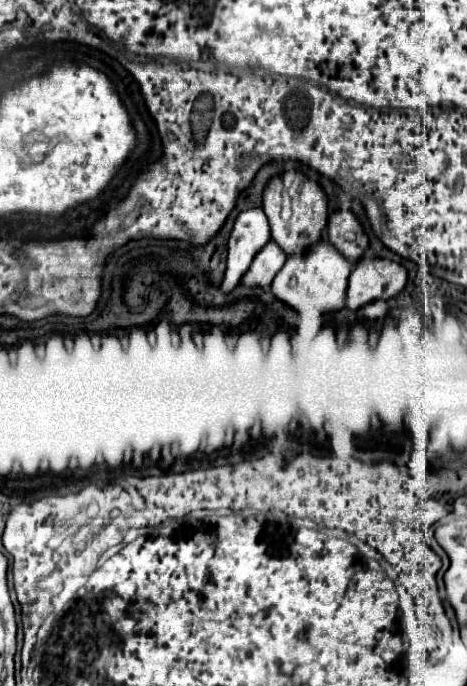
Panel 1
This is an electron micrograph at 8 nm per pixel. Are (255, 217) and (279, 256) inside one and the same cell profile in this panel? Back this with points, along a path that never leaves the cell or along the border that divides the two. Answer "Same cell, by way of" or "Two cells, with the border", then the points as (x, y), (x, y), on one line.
Two cells, with the border (251, 262), (253, 261), (254, 254), (257, 254), (258, 250), (261, 250), (261, 247), (265, 245), (265, 243), (268, 241), (268, 238), (271, 238)

